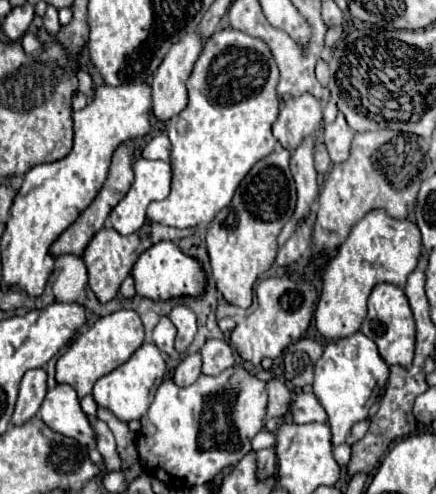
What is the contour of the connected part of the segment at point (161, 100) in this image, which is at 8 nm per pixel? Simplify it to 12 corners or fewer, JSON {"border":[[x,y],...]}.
{"border":[[200,33],[168,49],[152,81],[152,111],[172,119],[188,103],[186,81],[202,53]]}

